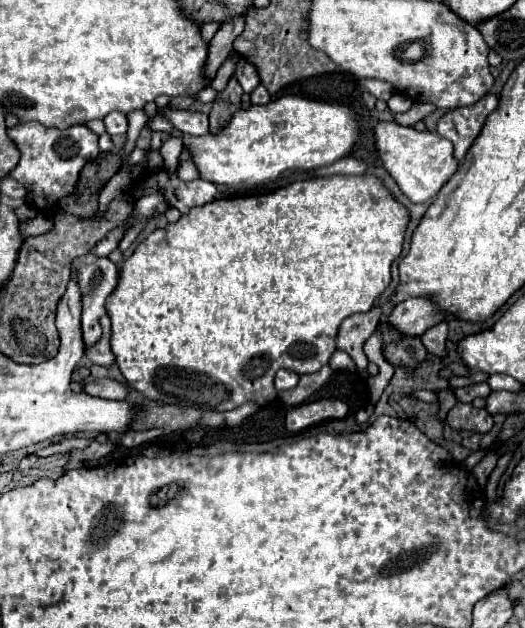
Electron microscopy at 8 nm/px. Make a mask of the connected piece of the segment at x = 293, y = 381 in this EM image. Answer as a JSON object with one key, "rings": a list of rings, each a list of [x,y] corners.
{"rings":[[[279,370],[275,376],[275,388],[277,390],[289,390],[295,388],[299,382],[299,374],[291,372],[291,370]]]}

